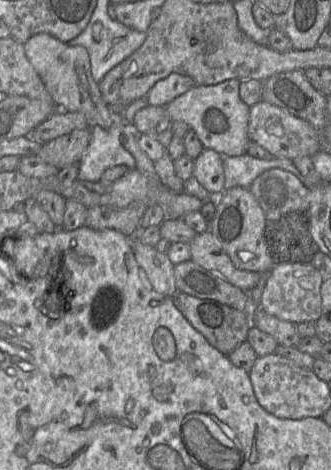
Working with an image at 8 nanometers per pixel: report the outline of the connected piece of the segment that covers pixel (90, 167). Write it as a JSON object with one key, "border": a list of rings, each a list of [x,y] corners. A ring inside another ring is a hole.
{"border":[[[119,111],[114,113],[114,122],[108,129],[91,128],[90,143],[79,161],[78,180],[96,182],[102,174],[115,166],[136,168],[134,157],[123,147],[120,134],[124,120]]]}

